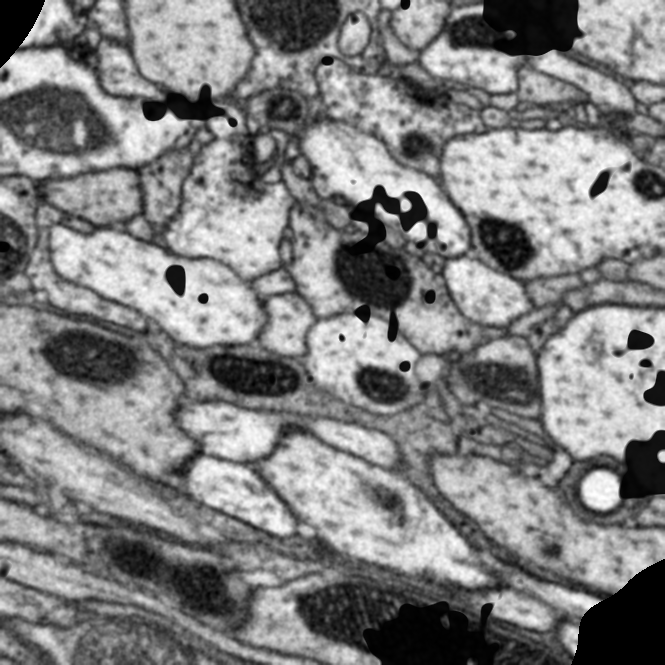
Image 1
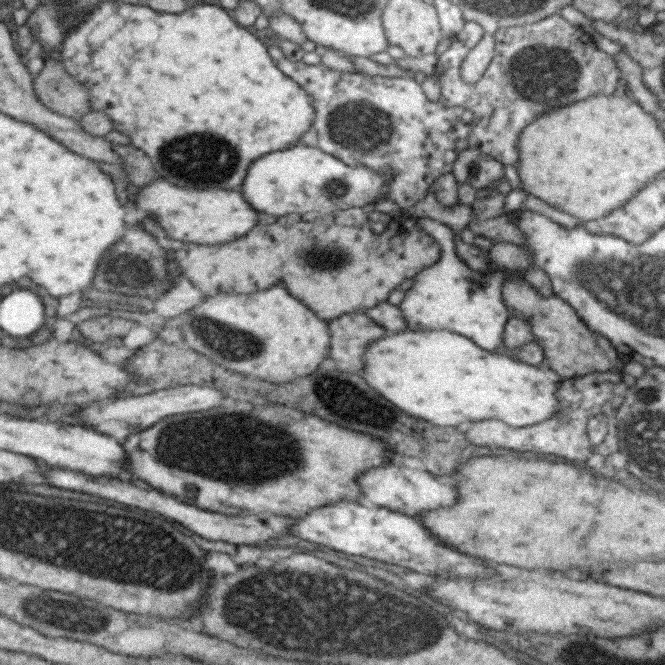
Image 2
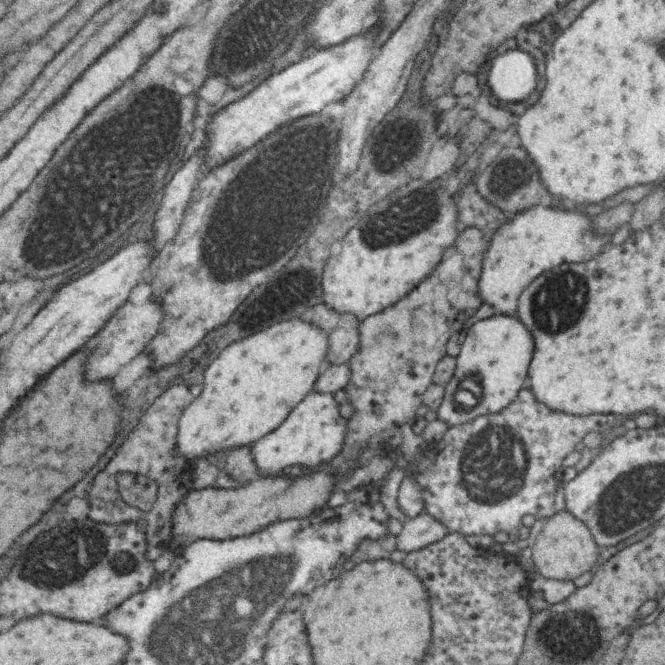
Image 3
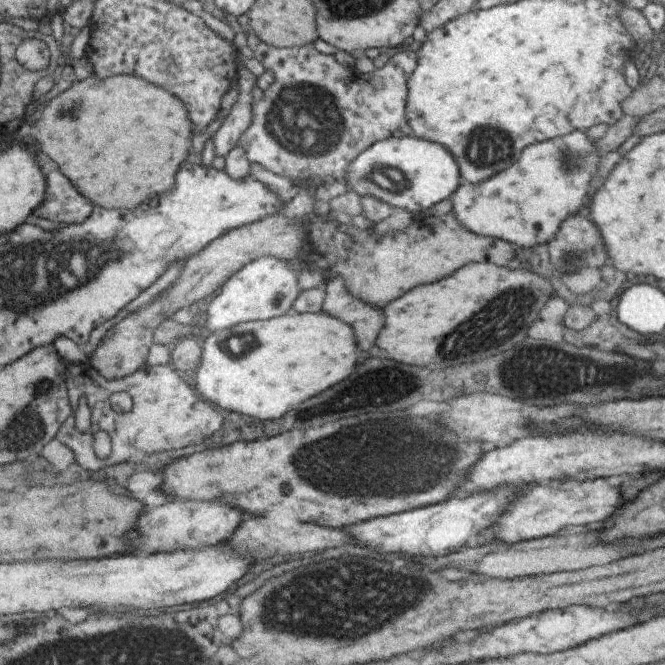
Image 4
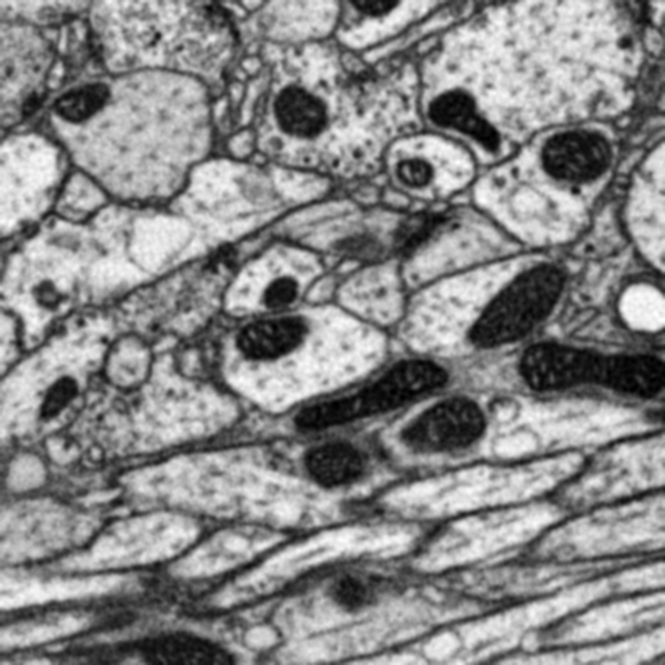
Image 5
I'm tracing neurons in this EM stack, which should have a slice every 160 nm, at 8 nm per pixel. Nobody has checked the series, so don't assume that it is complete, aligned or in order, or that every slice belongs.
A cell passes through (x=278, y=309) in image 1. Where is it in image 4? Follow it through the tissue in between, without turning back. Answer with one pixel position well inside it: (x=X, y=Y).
(x=366, y=320)

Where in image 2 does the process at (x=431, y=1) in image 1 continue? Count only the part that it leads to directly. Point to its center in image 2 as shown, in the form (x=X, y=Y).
(x=408, y=22)

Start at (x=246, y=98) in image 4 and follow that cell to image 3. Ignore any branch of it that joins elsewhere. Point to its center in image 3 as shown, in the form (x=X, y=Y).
(x=422, y=529)

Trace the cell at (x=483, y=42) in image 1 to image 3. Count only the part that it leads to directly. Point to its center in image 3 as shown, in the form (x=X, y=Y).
(x=634, y=480)

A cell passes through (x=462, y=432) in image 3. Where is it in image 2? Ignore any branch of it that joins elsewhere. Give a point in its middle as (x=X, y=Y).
(x=379, y=122)

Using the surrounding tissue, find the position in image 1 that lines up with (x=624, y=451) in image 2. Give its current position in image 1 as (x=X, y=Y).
(x=23, y=269)

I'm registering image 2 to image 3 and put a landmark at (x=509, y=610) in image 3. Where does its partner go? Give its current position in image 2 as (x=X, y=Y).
(x=476, y=37)

